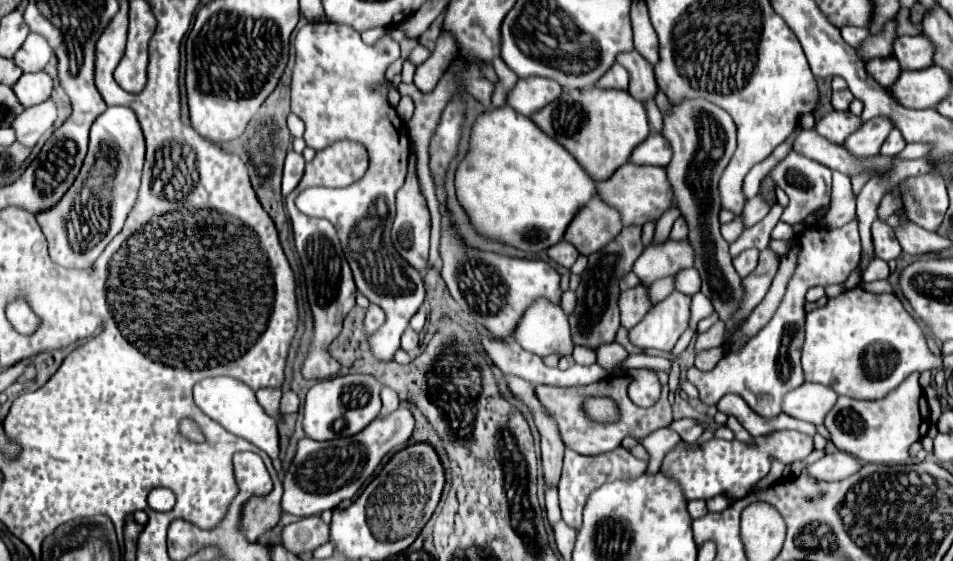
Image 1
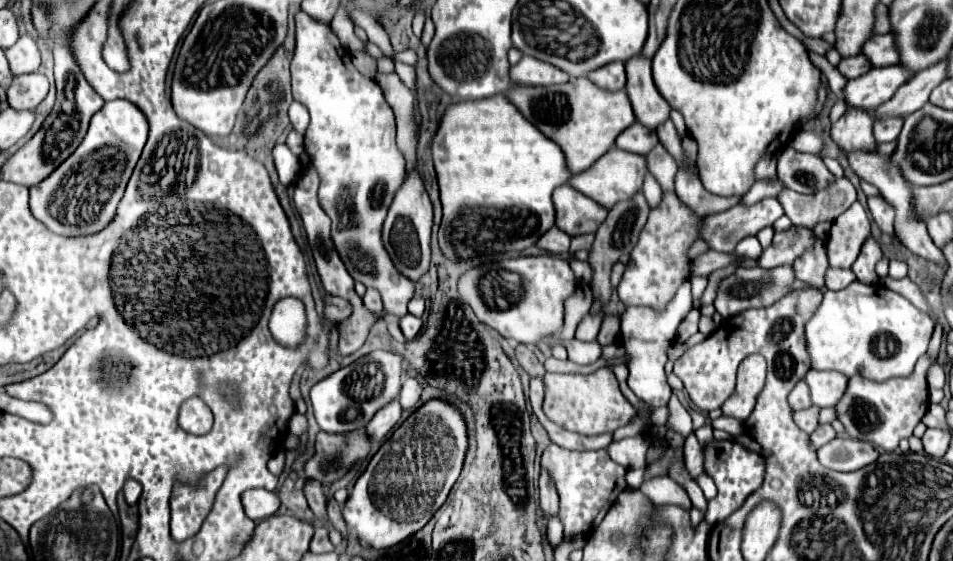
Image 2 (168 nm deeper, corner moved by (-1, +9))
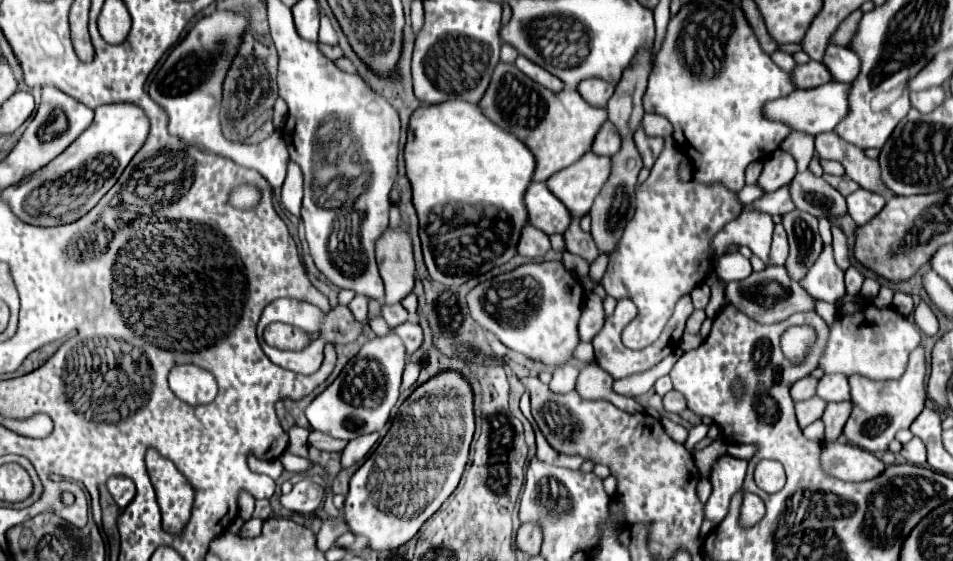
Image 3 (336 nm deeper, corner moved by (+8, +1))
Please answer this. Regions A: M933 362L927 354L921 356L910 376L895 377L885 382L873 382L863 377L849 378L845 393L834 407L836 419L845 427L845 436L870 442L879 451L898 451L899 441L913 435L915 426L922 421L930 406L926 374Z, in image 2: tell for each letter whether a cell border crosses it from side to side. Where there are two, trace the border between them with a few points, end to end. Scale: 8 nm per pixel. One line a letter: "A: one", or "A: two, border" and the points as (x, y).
A: one

